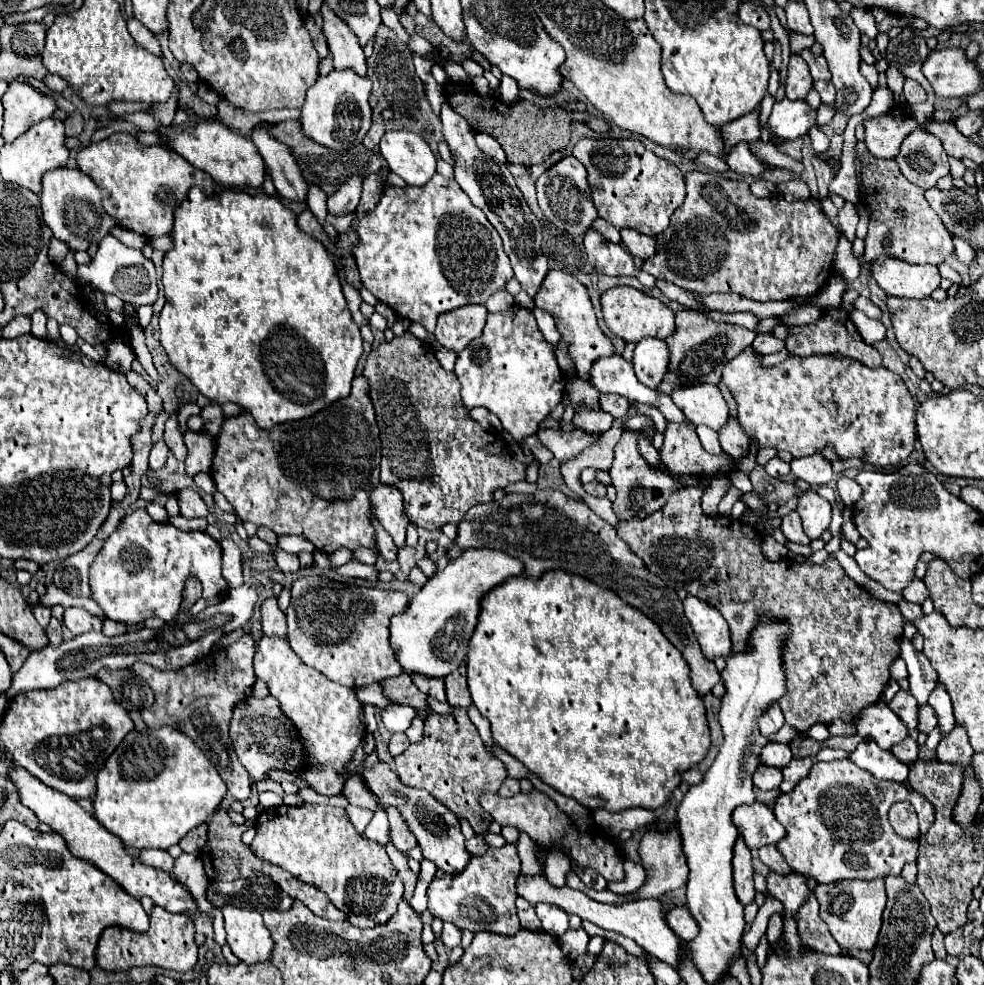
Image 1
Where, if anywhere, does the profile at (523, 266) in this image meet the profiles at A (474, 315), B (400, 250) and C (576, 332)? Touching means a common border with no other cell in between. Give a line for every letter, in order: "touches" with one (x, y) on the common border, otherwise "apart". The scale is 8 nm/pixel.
A: apart
B: touches (487, 220)
C: touches (541, 283)

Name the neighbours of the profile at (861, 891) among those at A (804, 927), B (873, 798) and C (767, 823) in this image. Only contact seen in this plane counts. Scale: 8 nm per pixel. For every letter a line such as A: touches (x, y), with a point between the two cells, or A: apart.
A: touches (826, 924)
B: touches (850, 879)
C: apart

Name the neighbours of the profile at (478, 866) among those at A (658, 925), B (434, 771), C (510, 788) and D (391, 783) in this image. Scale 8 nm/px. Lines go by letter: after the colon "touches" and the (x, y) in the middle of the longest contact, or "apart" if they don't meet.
A: touches (516, 885)
B: touches (481, 854)
C: apart
D: touches (461, 871)

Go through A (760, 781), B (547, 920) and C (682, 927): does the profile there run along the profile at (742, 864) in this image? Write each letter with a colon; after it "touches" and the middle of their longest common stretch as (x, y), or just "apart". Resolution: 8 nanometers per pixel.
A: apart
B: apart
C: apart

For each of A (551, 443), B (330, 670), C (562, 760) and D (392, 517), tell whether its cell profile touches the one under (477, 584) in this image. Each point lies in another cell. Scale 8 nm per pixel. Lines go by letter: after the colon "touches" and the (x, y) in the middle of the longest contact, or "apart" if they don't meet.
A: apart
B: touches (389, 636)
C: touches (479, 610)
D: apart

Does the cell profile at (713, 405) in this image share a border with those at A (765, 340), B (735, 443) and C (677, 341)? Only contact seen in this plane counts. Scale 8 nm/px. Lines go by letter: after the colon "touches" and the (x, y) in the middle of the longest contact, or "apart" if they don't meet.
A: apart
B: touches (724, 424)
C: touches (694, 385)

